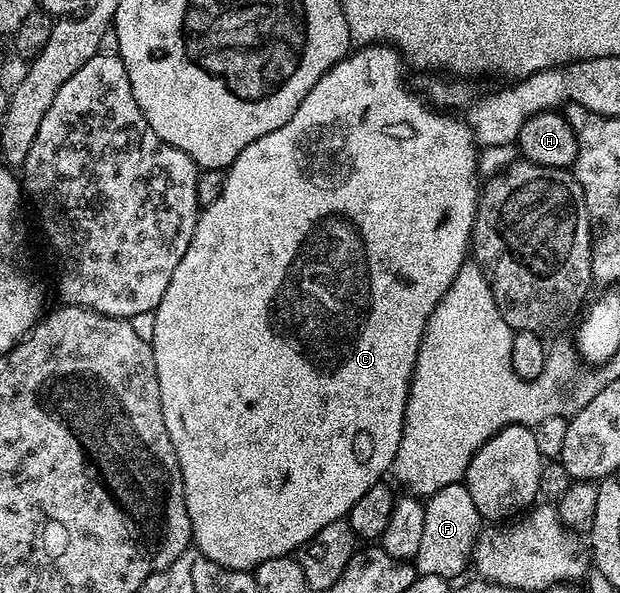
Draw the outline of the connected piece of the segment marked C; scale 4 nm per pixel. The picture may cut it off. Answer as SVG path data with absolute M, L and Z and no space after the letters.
M387 43L359 47L347 54L340 62L336 62L336 66L329 68L324 78L320 78L320 82L316 82L316 86L308 90L308 98L300 102L296 114L292 114L292 118L288 118L288 122L284 122L280 130L272 130L272 134L264 134L256 138L256 142L244 146L244 150L230 163L225 173L226 181L223 184L223 190L220 191L220 196L201 209L198 225L192 234L192 242L184 258L180 258L180 266L176 266L172 274L172 282L168 282L168 290L164 290L164 298L160 298L158 307L154 309L155 330L150 340L150 348L154 351L156 378L160 382L160 406L164 414L164 426L168 426L168 438L174 447L174 456L178 460L178 469L182 475L182 489L184 502L188 508L192 544L197 551L212 558L212 562L225 568L249 572L257 568L260 562L268 562L268 558L280 558L297 553L298 549L305 546L317 532L324 530L328 522L336 522L349 517L352 506L356 506L357 500L372 485L379 483L385 477L382 476L385 472L387 475L393 469L396 450L400 446L400 438L404 430L404 414L410 397L410 379L414 373L416 354L424 338L426 323L436 310L440 298L448 290L448 286L452 286L452 282L458 277L458 271L461 270L463 264L467 263L468 253L472 248L474 219L478 213L480 148L465 119L458 117L457 120L457 115L435 110L418 92L410 88L406 89L406 84L402 81L402 68L404 69L404 61L401 55Z

